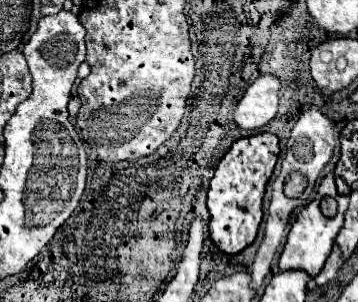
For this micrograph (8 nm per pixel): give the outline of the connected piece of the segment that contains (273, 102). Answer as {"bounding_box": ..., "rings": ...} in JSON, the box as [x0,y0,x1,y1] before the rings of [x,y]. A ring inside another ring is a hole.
{"bounding_box":[236,75,280,131],"rings":[[[260,75],[236,107],[236,125],[248,131],[258,131],[268,125],[278,113],[278,91],[280,81],[274,75]]]}

